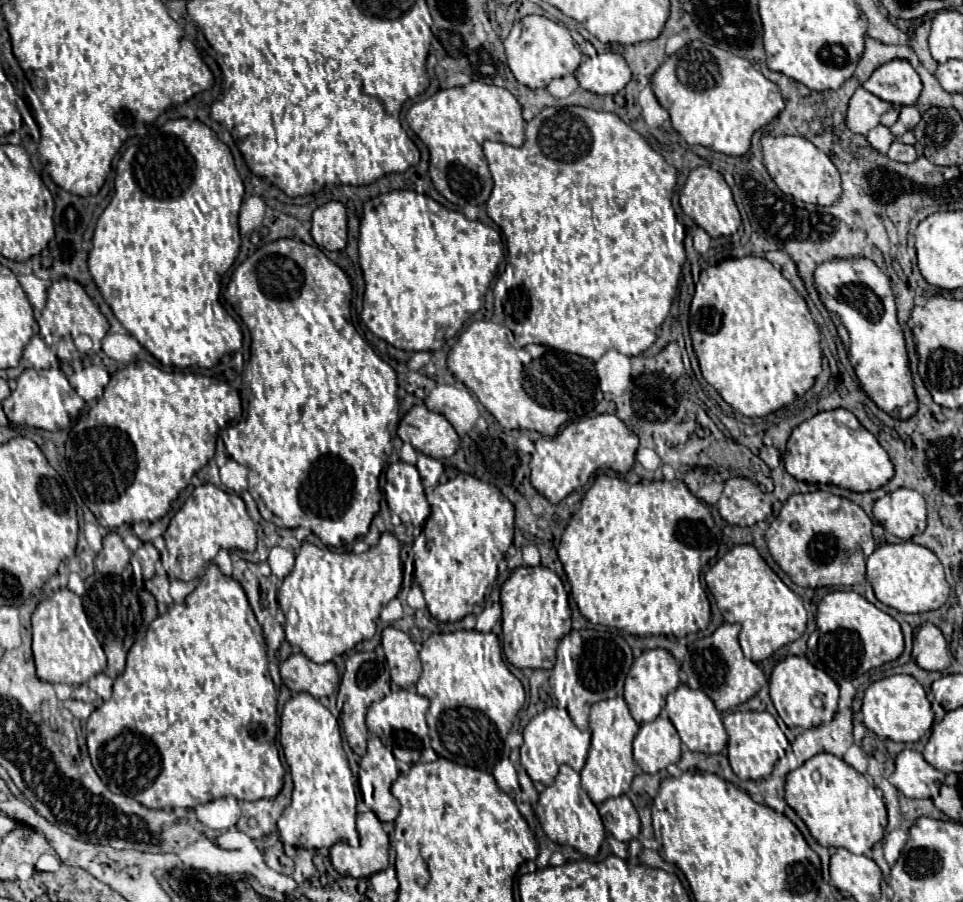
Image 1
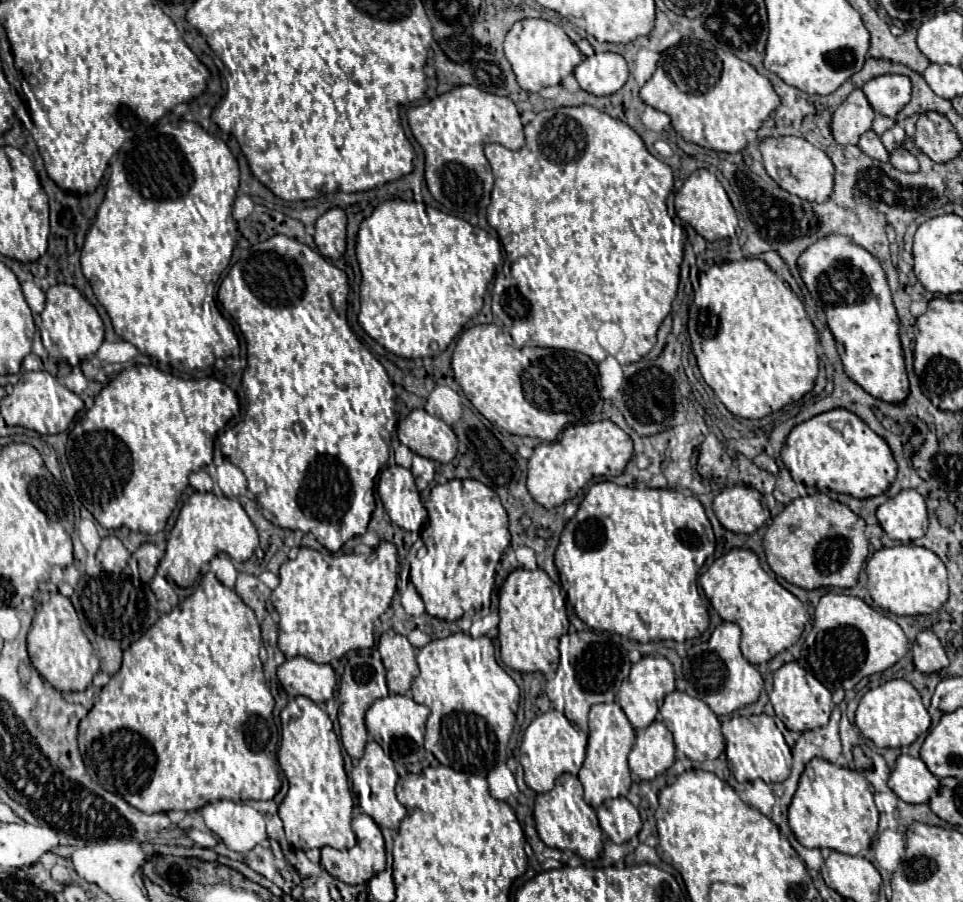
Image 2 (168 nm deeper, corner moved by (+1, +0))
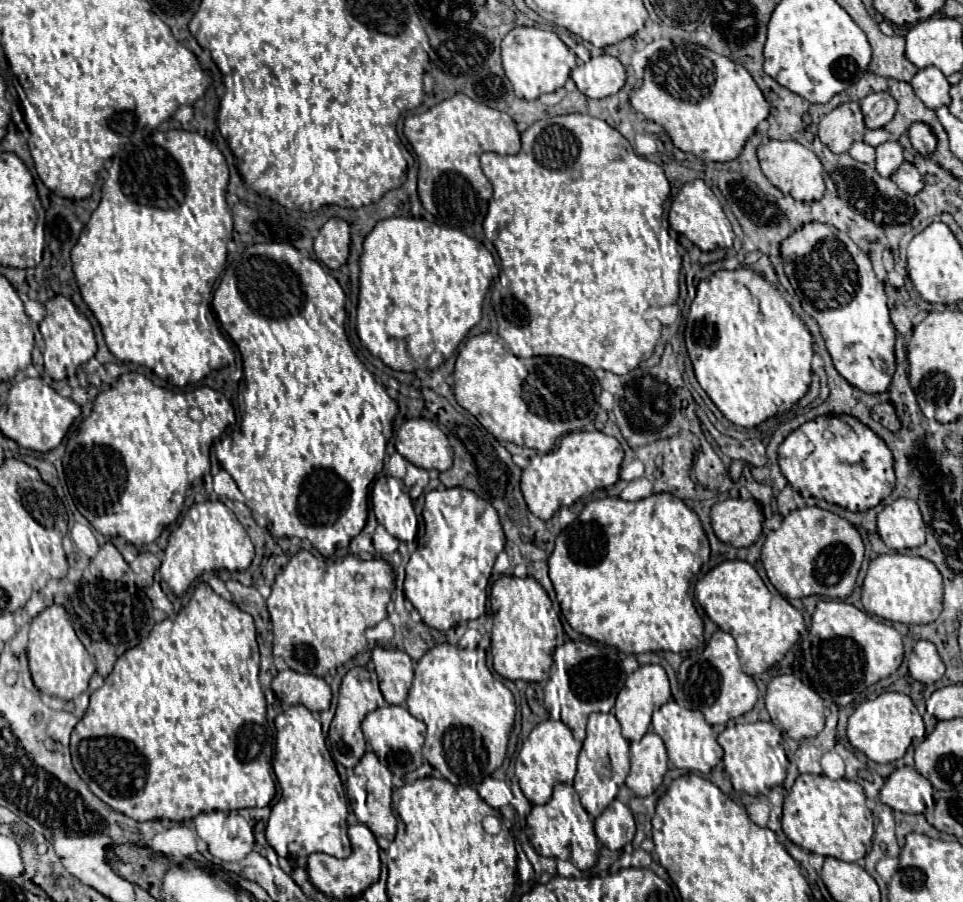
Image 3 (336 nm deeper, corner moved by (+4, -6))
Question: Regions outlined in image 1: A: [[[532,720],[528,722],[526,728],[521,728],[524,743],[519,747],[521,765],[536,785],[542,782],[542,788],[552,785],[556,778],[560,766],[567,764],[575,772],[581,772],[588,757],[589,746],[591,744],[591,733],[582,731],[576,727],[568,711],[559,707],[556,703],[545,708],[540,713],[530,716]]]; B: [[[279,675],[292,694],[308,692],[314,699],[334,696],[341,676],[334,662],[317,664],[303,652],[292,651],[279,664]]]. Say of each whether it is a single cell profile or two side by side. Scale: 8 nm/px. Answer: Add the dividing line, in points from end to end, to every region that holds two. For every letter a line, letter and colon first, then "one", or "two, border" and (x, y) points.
A: one
B: one

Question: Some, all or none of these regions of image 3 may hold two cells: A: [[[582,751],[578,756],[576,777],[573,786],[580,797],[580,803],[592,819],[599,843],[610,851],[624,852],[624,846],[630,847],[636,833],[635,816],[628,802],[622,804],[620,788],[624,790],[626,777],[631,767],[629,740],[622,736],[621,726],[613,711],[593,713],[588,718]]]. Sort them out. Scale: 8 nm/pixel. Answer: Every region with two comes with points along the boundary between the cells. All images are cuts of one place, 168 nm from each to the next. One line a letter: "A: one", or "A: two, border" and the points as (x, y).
A: two, border (620, 798), (614, 799), (594, 819)

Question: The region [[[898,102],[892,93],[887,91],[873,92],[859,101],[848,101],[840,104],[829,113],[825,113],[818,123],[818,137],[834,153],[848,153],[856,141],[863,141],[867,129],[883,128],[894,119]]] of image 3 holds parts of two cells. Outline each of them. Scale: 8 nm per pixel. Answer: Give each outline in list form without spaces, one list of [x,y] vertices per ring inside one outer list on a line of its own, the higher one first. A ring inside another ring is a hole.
[[[887,91],[873,92],[859,100],[862,115],[867,129],[883,128],[894,119],[898,102],[892,93]]]
[[[859,101],[840,104],[825,113],[818,123],[818,137],[834,153],[848,153],[856,141],[863,141],[867,126]]]

